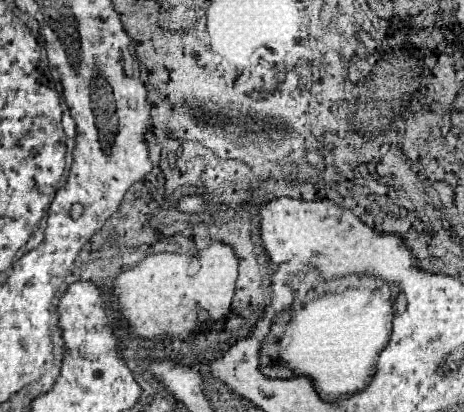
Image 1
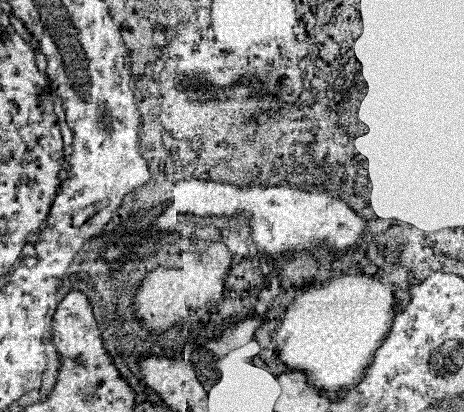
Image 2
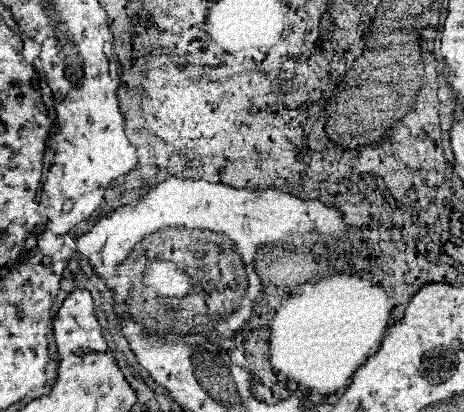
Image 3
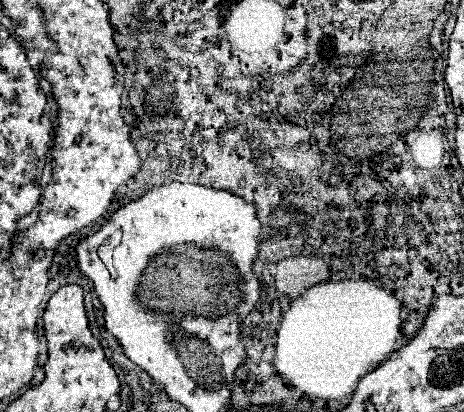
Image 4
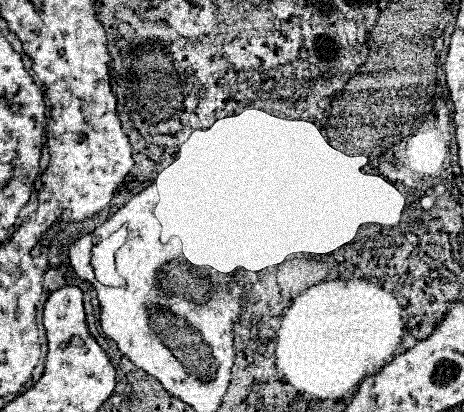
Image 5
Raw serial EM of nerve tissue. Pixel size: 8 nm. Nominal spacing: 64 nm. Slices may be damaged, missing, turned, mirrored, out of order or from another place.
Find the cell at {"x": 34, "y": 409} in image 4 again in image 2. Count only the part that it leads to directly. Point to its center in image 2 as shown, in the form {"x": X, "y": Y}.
{"x": 90, "y": 399}

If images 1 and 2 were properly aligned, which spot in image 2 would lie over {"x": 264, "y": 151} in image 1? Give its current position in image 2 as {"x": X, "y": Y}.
{"x": 263, "y": 142}

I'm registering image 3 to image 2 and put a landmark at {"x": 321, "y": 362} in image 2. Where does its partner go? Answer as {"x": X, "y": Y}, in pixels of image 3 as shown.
{"x": 314, "y": 366}

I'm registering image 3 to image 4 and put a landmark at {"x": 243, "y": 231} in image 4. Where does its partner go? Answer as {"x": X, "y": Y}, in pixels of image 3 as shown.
{"x": 235, "y": 226}

